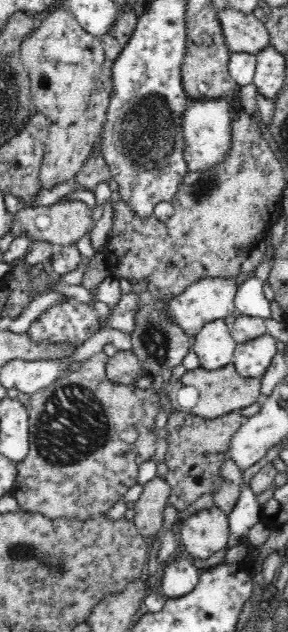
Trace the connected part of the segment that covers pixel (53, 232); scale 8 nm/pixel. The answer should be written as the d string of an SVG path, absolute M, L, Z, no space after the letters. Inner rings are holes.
M61 199L49 206L37 205L35 212L47 216L51 223L46 230L39 231L38 229L35 232L31 232L31 238L27 238L27 240L47 240L47 242L50 242L54 246L68 245L75 243L85 232L93 228L93 222L91 220L92 210L80 199Z

